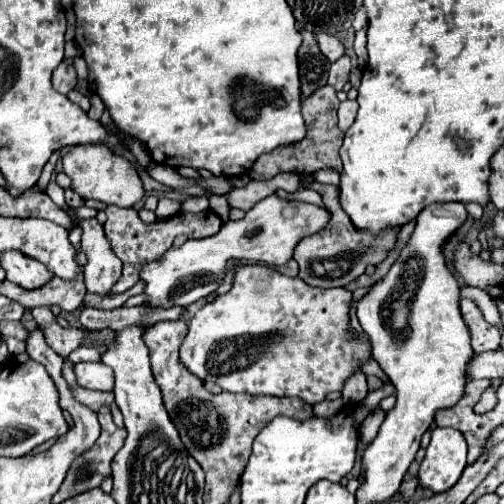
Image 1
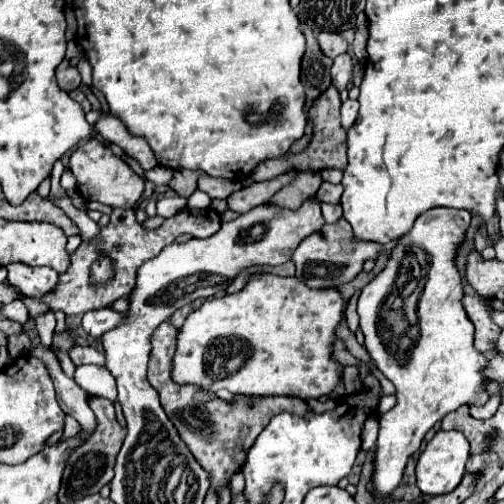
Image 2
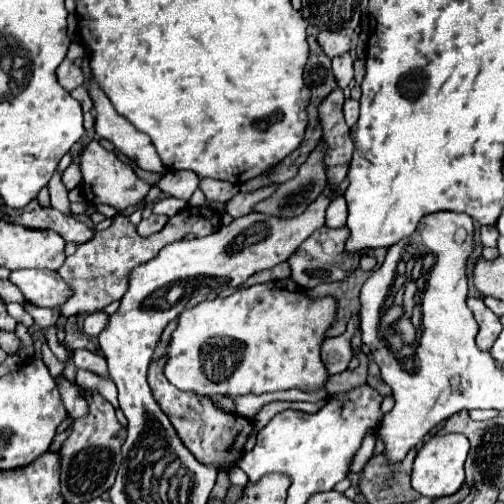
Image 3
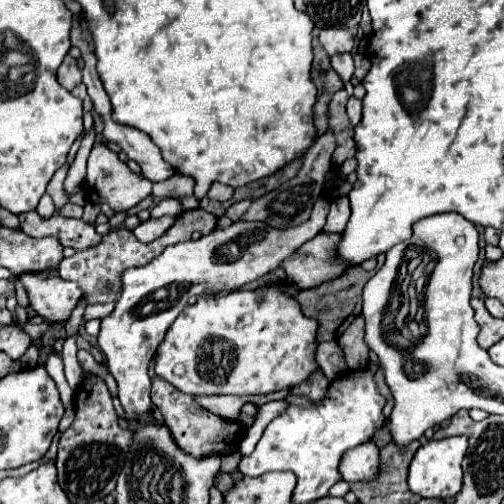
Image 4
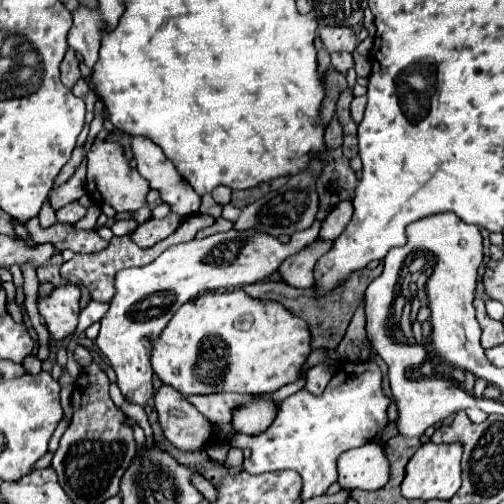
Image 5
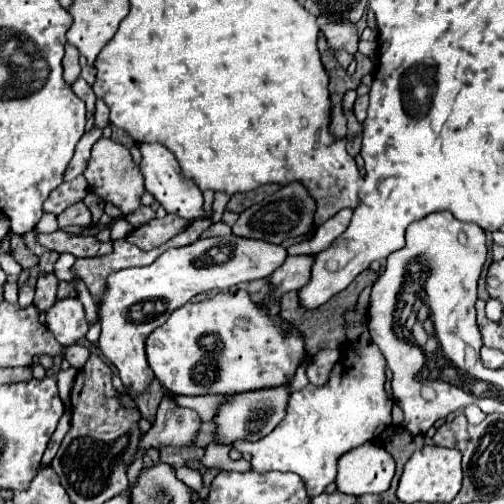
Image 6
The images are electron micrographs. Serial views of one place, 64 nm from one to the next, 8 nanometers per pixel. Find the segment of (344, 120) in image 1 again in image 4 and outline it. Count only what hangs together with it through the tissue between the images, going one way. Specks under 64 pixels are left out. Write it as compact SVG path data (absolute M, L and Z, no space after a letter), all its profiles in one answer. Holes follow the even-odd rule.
M354 96L348 100L348 116L350 116L352 126L356 126L360 122L360 118L362 118L362 100L358 100Z

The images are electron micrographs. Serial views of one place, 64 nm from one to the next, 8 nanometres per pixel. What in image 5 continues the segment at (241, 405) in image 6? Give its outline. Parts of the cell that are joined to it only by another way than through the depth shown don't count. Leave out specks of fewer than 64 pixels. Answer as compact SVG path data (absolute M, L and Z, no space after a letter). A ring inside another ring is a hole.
M254 396L246 404L236 406L232 410L232 428L240 434L258 436L268 430L276 414L278 414L278 404L274 400L264 400L260 396Z

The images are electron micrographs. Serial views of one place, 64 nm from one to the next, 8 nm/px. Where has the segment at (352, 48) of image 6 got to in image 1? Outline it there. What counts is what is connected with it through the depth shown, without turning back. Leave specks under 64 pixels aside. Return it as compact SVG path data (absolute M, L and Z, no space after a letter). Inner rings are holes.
M318 34L316 38L318 38L318 46L320 46L322 54L330 62L336 62L344 54L344 46L342 46L342 42L336 36L332 36L332 34Z

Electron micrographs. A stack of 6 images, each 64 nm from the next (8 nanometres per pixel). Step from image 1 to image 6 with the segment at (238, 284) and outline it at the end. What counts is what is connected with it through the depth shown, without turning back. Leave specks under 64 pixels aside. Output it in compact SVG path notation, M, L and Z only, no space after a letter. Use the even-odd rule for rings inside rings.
M238 290L236 294L230 294L230 292L222 292L222 294L216 294L214 298L208 298L204 302L188 302L184 304L182 308L178 308L176 312L170 314L170 320L166 320L160 328L156 328L148 338L146 338L146 358L148 358L148 364L154 372L154 376L158 378L158 382L174 396L182 394L182 396L204 396L204 394L232 394L232 392L248 392L248 390L258 390L258 388L274 388L274 386L280 386L282 382L286 382L298 368L300 360L306 356L304 352L304 344L300 340L300 334L298 332L290 332L288 336L282 334L282 320L280 318L268 318L268 314L264 312L262 306L254 304L248 296L248 292L244 290Z

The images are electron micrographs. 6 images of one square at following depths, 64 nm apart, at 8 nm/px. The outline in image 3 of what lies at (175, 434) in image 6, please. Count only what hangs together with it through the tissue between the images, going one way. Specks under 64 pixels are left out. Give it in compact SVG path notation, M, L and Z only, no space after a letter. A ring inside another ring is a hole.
M164 356L158 362L150 364L148 384L152 388L154 400L158 402L162 412L170 418L182 444L186 448L190 448L190 452L194 454L196 460L200 460L204 464L214 464L214 466L218 466L218 470L234 466L244 452L244 444L246 444L254 424L248 418L242 418L238 414L228 414L228 412L216 408L208 396L198 396L194 392L178 390L176 386L172 386L166 380L162 366L164 366Z

